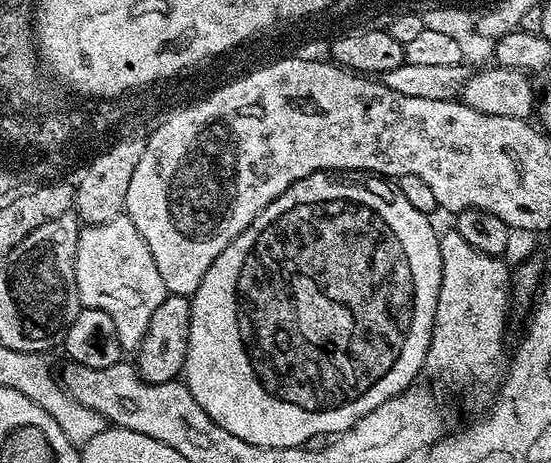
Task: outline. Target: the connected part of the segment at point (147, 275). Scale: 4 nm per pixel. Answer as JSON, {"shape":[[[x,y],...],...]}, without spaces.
{"shape":[[[126,216],[90,226],[79,236],[75,275],[80,303],[93,310],[109,312],[109,316],[113,316],[113,324],[117,324],[117,336],[124,351],[138,350],[149,328],[149,320],[153,320],[153,312],[157,312],[168,292],[145,240],[141,240],[137,228],[133,228]]]}

